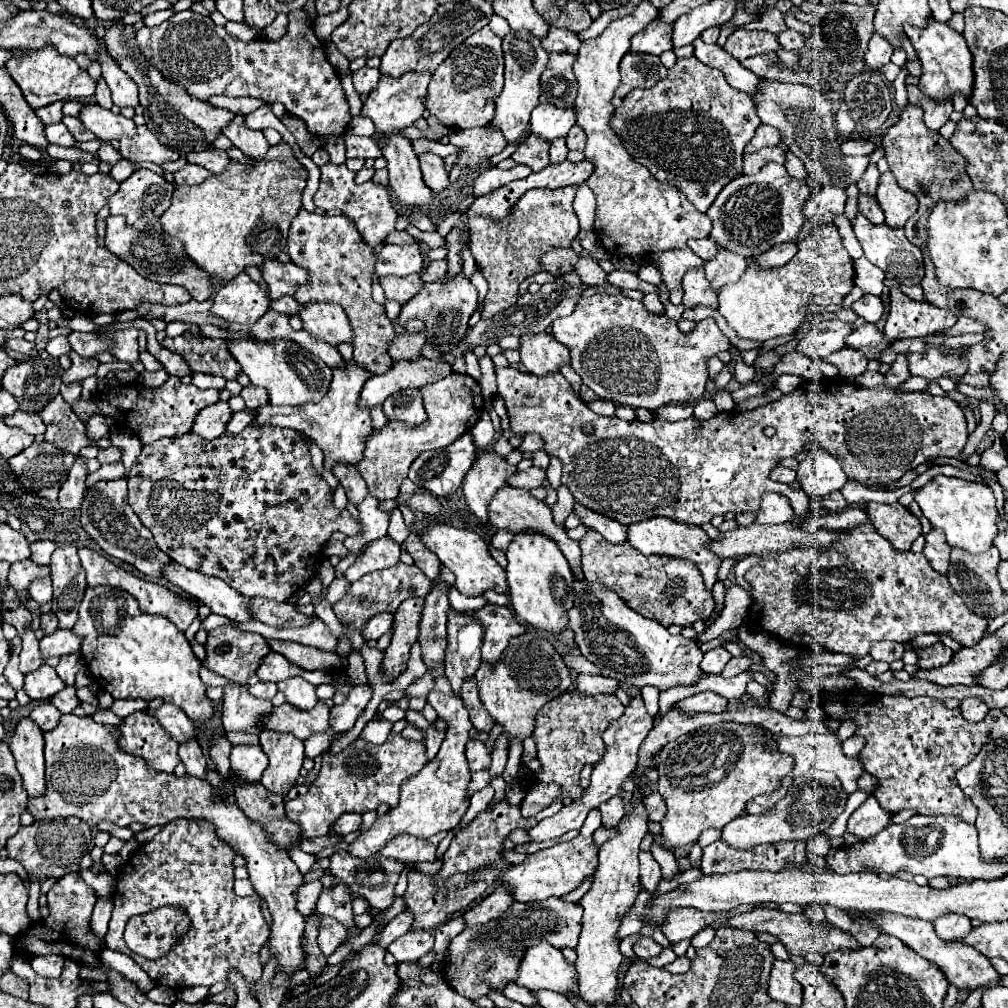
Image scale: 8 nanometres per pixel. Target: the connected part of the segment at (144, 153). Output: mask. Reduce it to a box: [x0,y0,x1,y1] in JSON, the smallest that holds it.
[120,125,180,163]

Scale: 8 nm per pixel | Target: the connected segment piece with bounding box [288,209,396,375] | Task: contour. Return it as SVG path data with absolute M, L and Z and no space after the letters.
M300 209L290 225L288 253L292 257L292 263L308 271L308 283L296 291L294 299L298 303L328 301L342 305L354 333L354 361L374 375L386 373L392 367L392 357L388 355L386 347L388 339L392 339L392 335L396 333L390 319L386 317L384 307L372 301L372 275L376 255L364 243L356 225L346 216L328 217Z

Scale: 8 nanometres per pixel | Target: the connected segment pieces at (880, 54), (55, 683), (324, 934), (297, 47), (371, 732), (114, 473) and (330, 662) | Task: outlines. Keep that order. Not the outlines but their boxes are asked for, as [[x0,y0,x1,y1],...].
[[864,31,894,71],[24,665,66,701],[318,917,360,957],[136,7,352,137],[362,715,392,745],[86,461,126,487],[267,639,348,671]]

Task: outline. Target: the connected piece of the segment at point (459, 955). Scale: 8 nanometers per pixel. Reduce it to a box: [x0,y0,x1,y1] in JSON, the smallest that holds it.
[444,897,582,999]

